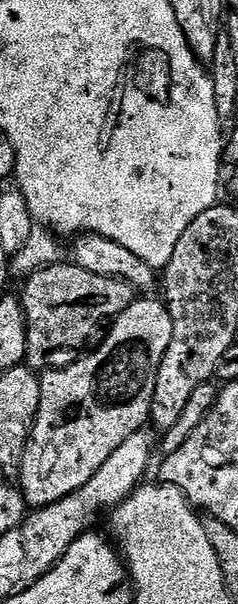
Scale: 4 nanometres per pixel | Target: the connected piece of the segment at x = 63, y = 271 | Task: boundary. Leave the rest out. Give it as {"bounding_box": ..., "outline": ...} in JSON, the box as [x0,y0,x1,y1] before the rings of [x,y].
{"bounding_box":[20,262,136,370],"outline":[[[73,262],[48,264],[37,272],[29,273],[25,279],[26,285],[23,286],[22,292],[20,291],[28,334],[25,363],[35,370],[41,369],[46,356],[52,355],[53,352],[62,352],[65,348],[78,348],[85,340],[92,339],[101,324],[109,325],[121,312],[128,310],[128,306],[132,306],[136,299],[134,287],[126,281],[100,278],[100,274],[92,274]]]}

